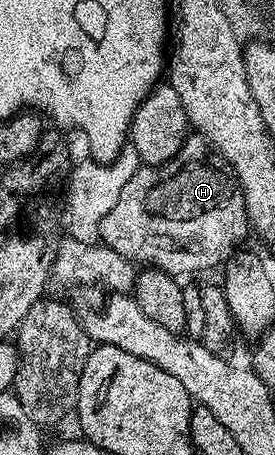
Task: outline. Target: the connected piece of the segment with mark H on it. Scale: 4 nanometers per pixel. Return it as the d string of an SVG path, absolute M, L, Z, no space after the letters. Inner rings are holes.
M197 134L187 135L181 150L166 164L141 166L124 185L123 196L117 199L116 206L104 217L97 235L107 248L116 250L125 260L138 266L159 268L161 272L175 278L183 278L189 272L206 272L226 263L234 252L247 242L246 235L251 235L252 221L246 213L246 199L233 171L225 167L217 168L206 157L208 145ZM130 196L146 196L146 204L138 204L135 208L126 208Z

